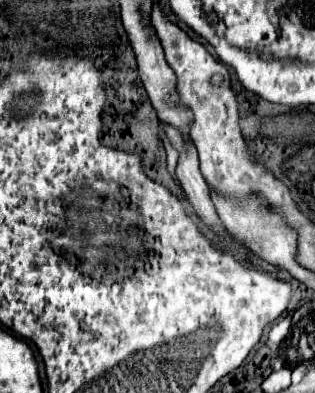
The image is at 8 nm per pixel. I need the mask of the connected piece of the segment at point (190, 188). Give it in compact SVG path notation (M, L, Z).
M164 123L164 133L170 139L172 147L180 153L178 157L178 165L176 165L176 177L182 185L182 189L186 191L190 203L194 205L198 217L204 219L204 223L208 227L212 227L218 233L224 233L224 225L220 223L216 209L212 207L212 201L208 199L208 185L200 173L198 167L198 153L196 147L192 145L192 141L174 125Z

